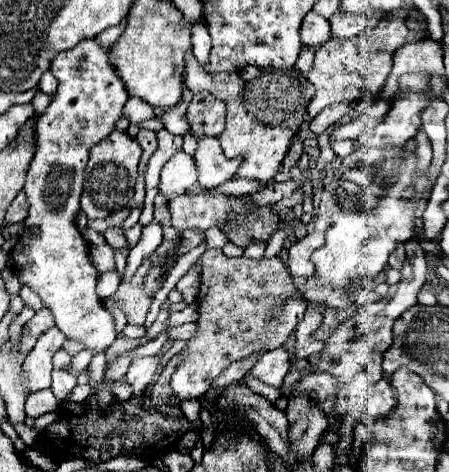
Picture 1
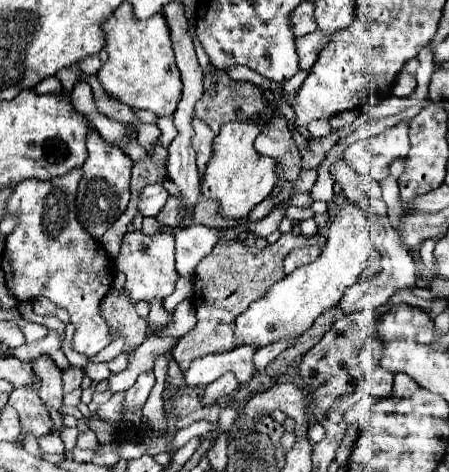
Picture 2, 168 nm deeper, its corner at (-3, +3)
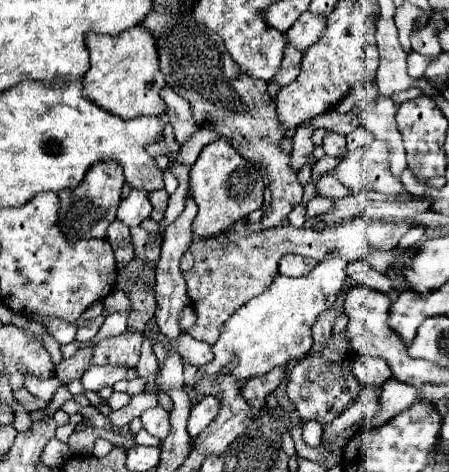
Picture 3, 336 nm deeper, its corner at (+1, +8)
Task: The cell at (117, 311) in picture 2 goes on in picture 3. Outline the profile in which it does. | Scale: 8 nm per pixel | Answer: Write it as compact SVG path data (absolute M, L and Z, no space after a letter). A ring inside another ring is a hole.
M121 334L117 338L107 338L101 340L99 344L93 346L93 358L91 364L111 364L111 366L123 366L123 368L137 368L139 356L135 342L139 344L141 350L141 342L143 336L141 334Z

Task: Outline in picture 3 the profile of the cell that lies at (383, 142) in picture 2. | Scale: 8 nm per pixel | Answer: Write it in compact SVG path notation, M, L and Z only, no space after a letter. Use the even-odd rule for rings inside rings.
M375 140L369 150L349 152L347 158L331 170L331 174L351 192L361 188L375 190L387 196L411 196L405 186L389 170L389 150L383 140Z

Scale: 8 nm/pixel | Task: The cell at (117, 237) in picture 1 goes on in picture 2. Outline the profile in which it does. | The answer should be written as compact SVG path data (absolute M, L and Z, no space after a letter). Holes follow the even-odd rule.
M141 231L127 233L121 243L119 257L115 261L117 269L127 275L127 291L131 295L131 301L146 300L151 301L151 313L146 317L146 321L151 329L151 334L167 324L172 319L172 314L163 309L163 299L173 293L175 283L179 279L175 271L175 235L173 233L159 233L153 237L143 235Z

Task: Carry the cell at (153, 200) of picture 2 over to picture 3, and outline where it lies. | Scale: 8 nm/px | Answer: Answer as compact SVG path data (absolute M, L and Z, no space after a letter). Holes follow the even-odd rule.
M131 190L125 200L121 200L117 210L117 220L125 226L139 226L151 214L151 202L147 200L147 192Z

